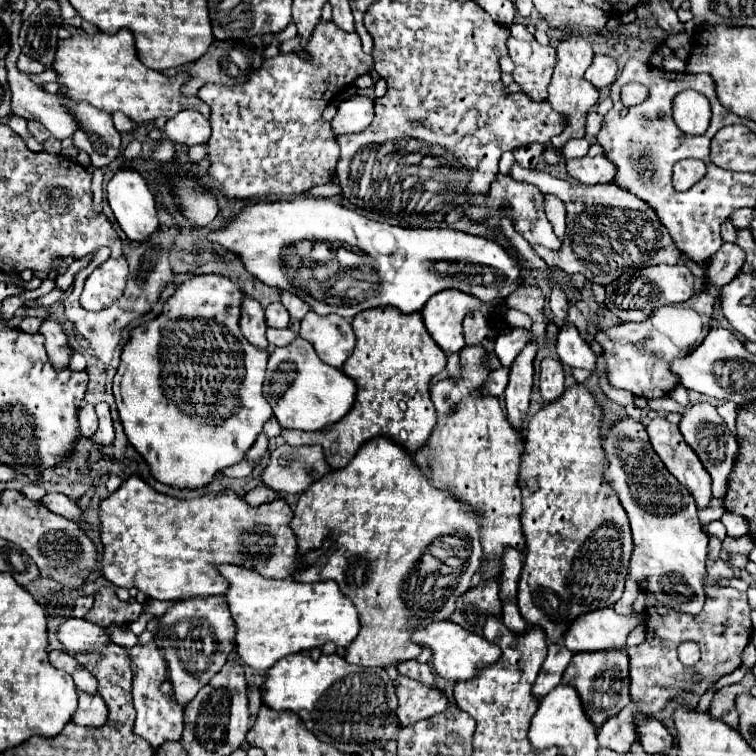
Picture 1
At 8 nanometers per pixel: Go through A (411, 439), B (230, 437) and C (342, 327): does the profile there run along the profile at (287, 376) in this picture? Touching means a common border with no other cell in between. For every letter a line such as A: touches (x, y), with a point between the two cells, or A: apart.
A: touches (341, 417)
B: touches (262, 386)
C: touches (316, 353)

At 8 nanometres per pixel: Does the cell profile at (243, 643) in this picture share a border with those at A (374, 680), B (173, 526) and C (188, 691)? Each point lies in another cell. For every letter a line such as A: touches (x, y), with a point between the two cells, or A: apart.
A: touches (280, 658)
B: touches (249, 568)
C: touches (232, 621)

